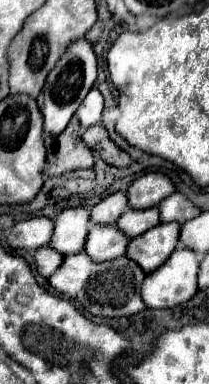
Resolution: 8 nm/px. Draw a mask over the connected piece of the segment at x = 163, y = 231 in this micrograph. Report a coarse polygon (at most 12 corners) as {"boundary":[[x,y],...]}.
{"boundary":[[159,223],[127,245],[153,273],[179,243],[179,223]]}

